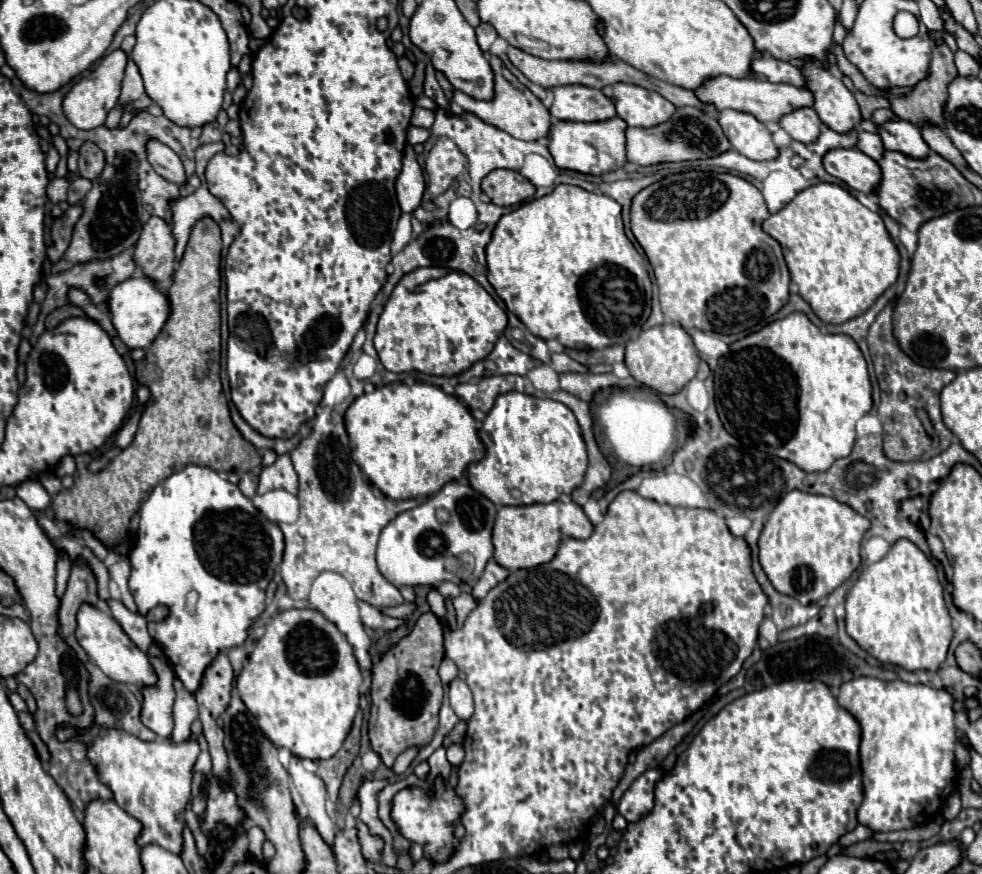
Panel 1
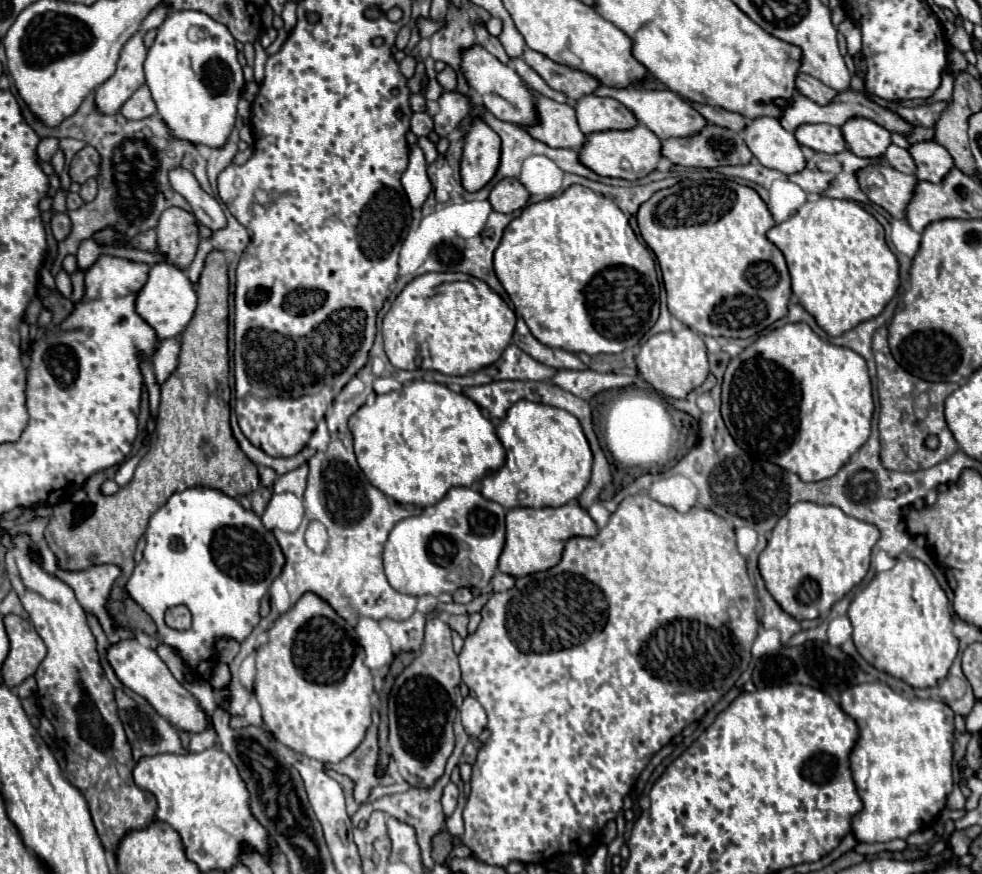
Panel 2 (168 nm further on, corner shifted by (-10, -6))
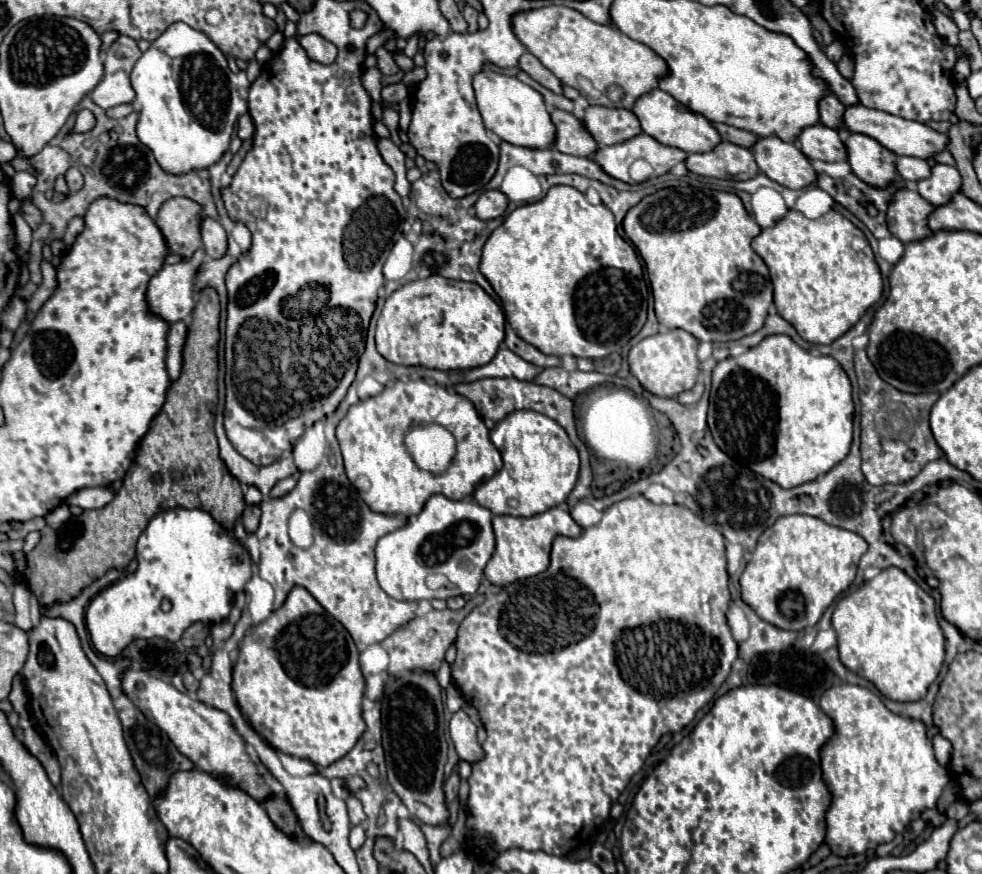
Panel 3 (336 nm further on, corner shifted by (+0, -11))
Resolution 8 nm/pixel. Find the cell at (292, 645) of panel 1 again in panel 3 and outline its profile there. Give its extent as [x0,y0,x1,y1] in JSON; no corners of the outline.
[232,587,366,767]

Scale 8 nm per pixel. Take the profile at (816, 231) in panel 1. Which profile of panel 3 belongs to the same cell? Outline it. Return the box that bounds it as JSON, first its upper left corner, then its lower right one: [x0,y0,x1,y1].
[752,209,882,343]

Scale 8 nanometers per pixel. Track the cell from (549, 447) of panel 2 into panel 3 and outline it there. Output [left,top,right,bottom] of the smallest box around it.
[474,411,580,517]

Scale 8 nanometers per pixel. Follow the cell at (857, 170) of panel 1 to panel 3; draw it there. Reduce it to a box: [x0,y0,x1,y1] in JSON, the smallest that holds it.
[888,187,934,243]

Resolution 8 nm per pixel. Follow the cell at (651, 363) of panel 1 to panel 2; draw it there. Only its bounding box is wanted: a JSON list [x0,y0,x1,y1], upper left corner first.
[636,328,708,398]

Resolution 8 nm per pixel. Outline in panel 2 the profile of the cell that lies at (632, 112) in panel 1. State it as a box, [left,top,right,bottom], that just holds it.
[592,86,708,138]

